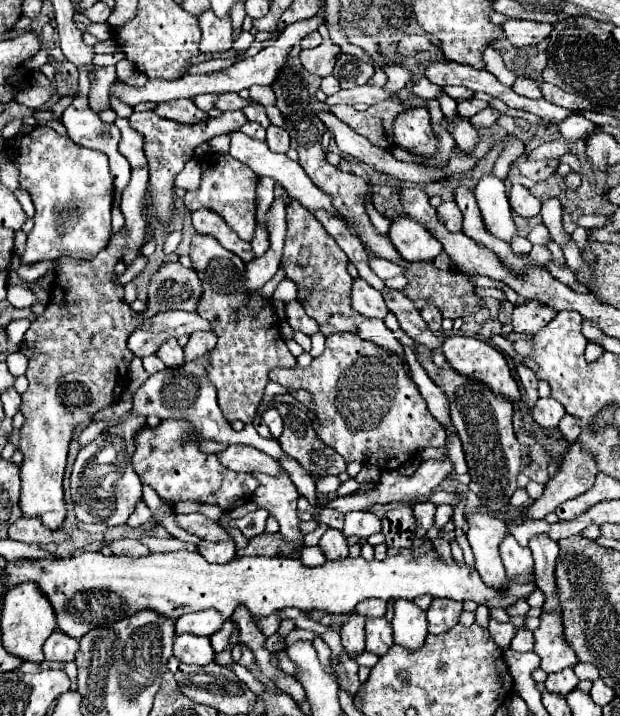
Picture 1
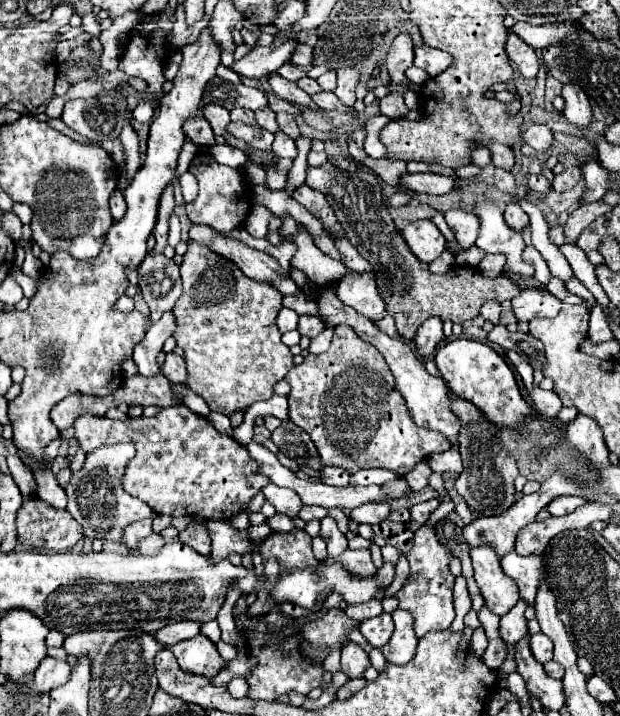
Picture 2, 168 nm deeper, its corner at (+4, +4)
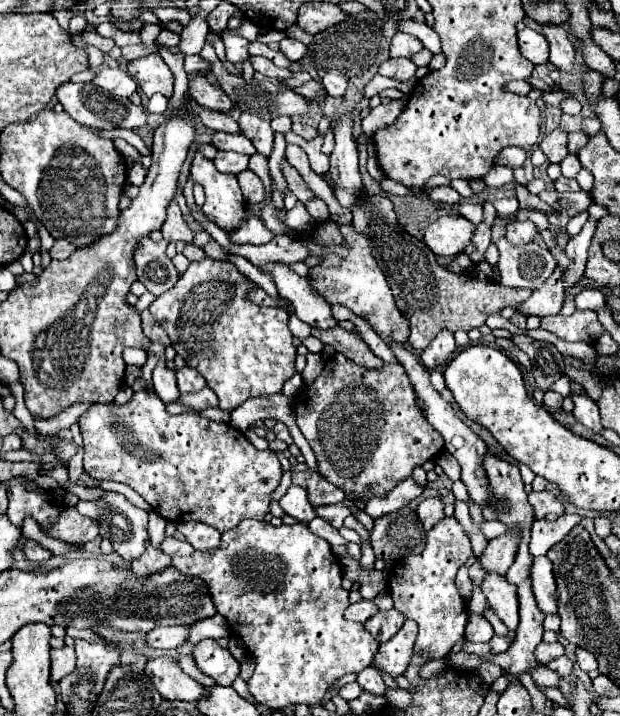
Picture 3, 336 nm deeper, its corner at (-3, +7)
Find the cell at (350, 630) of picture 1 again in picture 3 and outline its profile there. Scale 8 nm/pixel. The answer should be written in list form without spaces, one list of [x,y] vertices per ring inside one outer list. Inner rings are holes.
[[[371,666],[365,668],[363,672],[359,672],[357,682],[359,682],[359,686],[361,686],[365,692],[379,694],[379,696],[385,696],[385,694],[387,694],[387,686],[385,686],[381,674],[379,674],[377,670],[371,670]]]

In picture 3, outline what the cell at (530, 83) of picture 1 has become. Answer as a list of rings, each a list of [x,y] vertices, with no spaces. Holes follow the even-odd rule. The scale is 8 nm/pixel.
[[[525,28],[519,32],[519,50],[533,64],[545,64],[549,56],[549,42],[543,34]]]

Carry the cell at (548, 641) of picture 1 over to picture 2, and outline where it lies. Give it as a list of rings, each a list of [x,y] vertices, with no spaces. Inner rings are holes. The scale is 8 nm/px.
[[[534,633],[530,637],[530,649],[538,663],[544,665],[544,663],[552,661],[552,641],[544,633]]]

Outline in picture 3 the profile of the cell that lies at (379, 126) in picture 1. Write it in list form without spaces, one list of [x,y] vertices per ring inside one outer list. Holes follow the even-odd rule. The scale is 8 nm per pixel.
[[[309,80],[309,82],[305,82],[305,84],[297,86],[297,88],[293,88],[295,94],[307,96],[307,100],[311,100],[311,102],[313,102],[313,98],[319,94],[319,90],[321,90],[321,86],[319,86],[315,80]]]

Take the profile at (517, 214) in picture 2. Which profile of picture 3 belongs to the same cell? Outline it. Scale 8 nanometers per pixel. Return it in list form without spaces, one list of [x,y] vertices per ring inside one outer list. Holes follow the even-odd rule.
[[[525,220],[525,222],[509,222],[505,238],[511,244],[519,246],[519,244],[531,242],[535,238],[535,234],[537,234],[537,226],[533,222],[529,222],[529,220]]]

